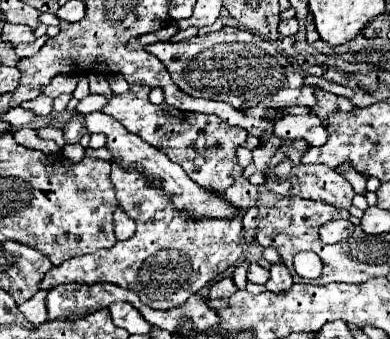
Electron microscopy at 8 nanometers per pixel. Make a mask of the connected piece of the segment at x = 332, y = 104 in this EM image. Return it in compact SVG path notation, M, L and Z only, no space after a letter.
M316 89L314 95L316 95L318 103L310 111L316 113L322 121L328 119L328 115L334 113L334 111L352 111L354 109L350 99L346 99L346 97L336 97L336 95L332 95L328 91L322 91L322 89Z

